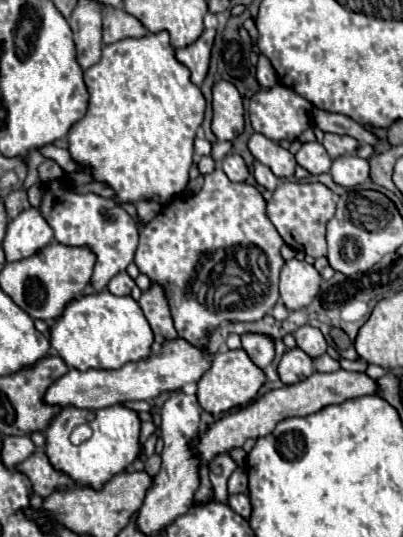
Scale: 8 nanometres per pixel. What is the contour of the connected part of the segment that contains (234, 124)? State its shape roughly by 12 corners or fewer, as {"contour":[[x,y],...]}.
{"contour":[[213,86],[213,134],[233,140],[243,132],[237,88]]}

